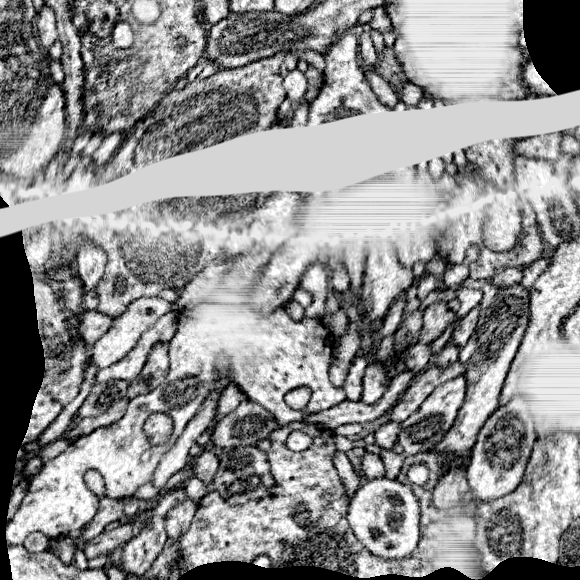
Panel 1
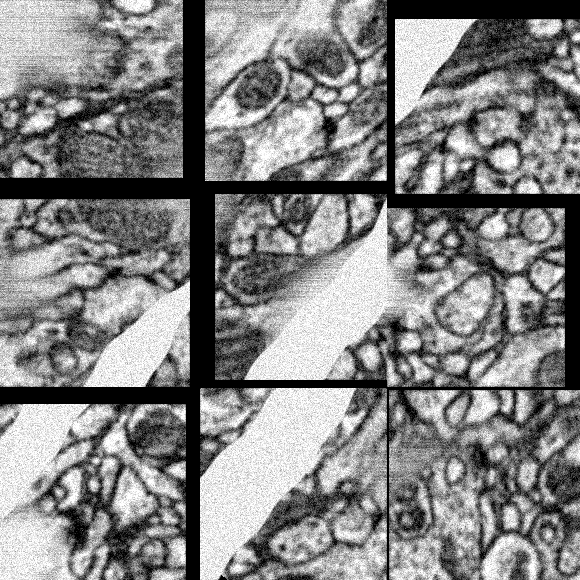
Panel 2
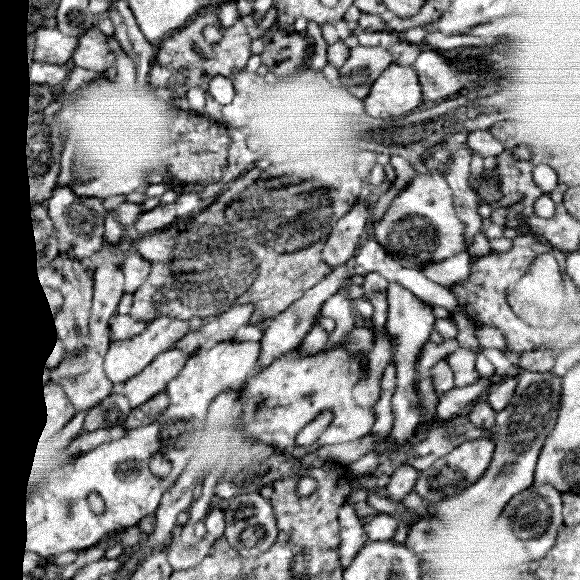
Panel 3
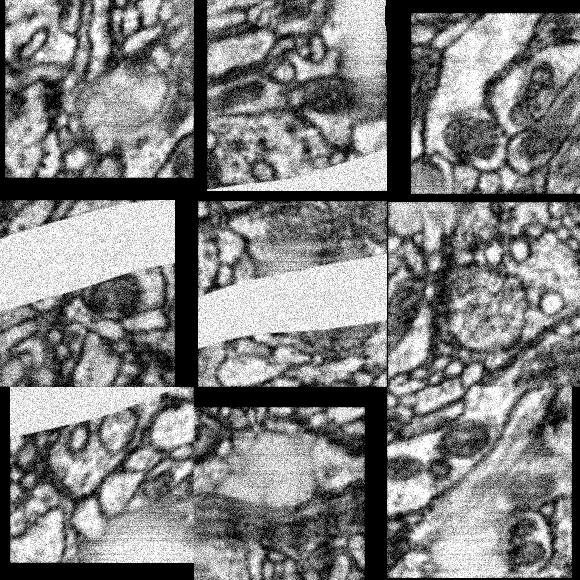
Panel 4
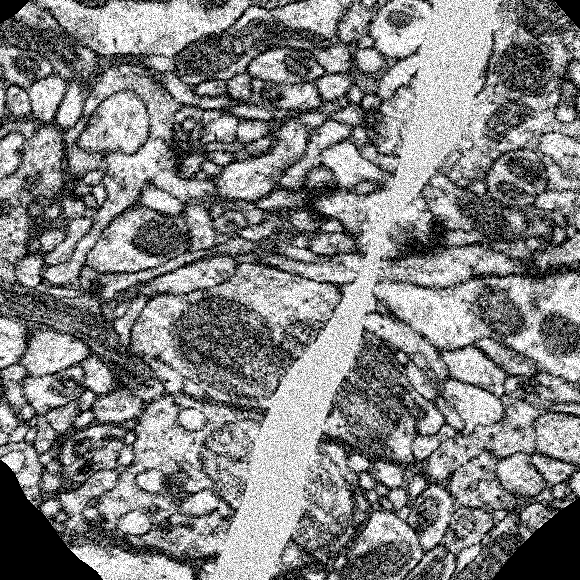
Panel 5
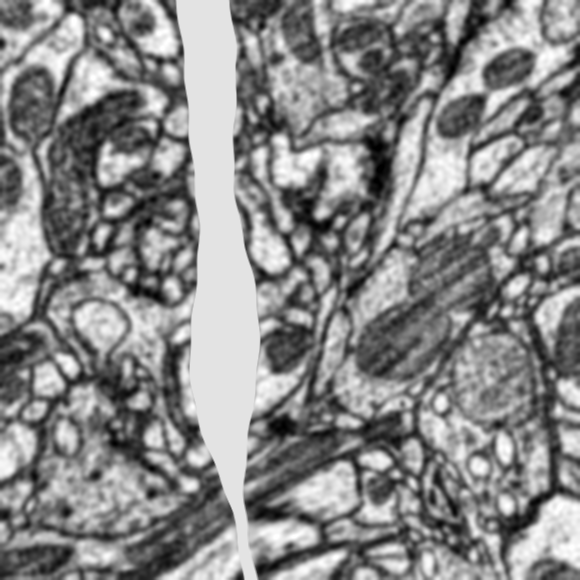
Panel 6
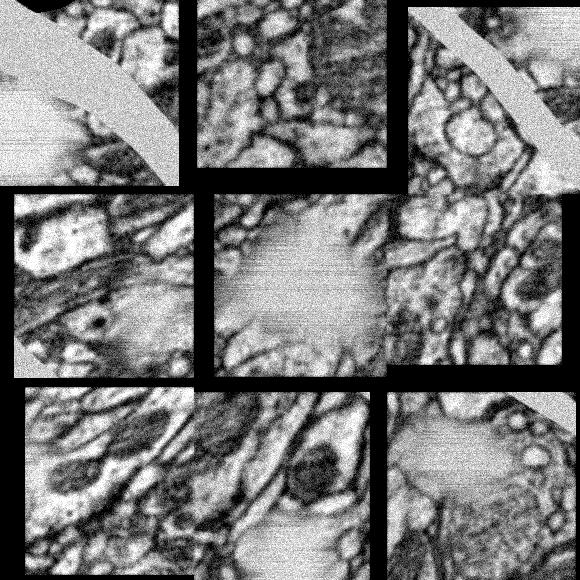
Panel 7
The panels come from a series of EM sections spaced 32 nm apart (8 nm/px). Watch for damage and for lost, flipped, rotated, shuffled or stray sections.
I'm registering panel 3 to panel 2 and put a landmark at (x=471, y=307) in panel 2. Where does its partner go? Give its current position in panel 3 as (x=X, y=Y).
(x=545, y=295)

